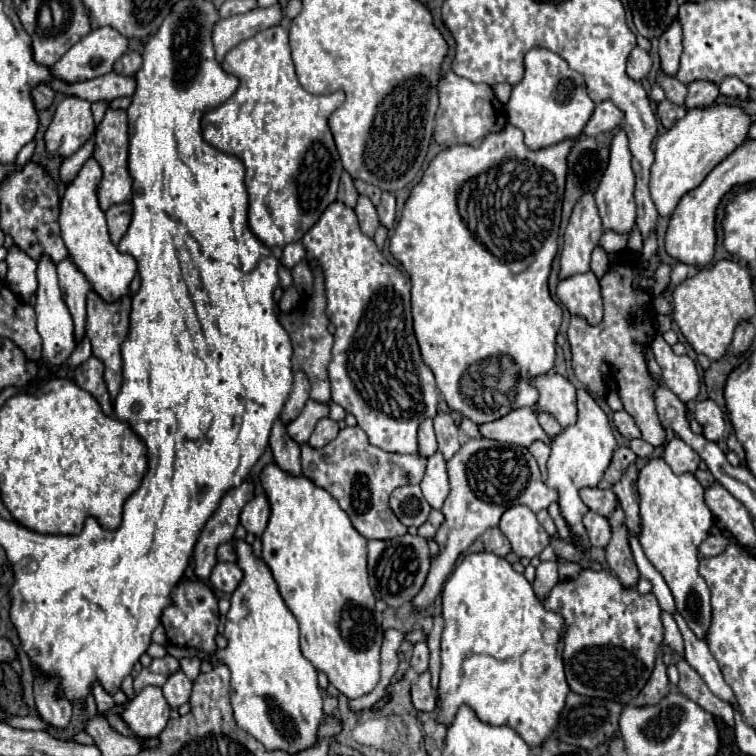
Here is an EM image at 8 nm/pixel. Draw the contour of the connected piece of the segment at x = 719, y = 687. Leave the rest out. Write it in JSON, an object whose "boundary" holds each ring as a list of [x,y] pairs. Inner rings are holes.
{"boundary":[[[678,612],[674,614],[674,618],[676,618],[676,624],[678,624],[678,628],[680,628],[682,636],[684,636],[686,662],[702,676],[702,680],[706,682],[706,686],[710,688],[712,694],[716,694],[720,700],[724,700],[724,702],[728,702],[730,706],[734,706],[736,710],[740,710],[732,688],[724,682],[722,672],[720,672],[720,668],[718,668],[718,662],[714,660],[712,652],[708,650],[708,644],[706,644],[704,640],[698,640],[698,638],[690,632],[688,624],[684,622],[684,618],[682,618]]]}

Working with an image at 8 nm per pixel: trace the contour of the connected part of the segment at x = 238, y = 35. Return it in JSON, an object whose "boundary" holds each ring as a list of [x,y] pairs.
{"boundary":[[[274,4],[270,8],[256,8],[244,16],[230,16],[218,20],[212,28],[212,42],[216,50],[216,60],[222,62],[226,52],[238,46],[242,40],[252,38],[254,34],[276,26],[280,22],[280,6]]]}

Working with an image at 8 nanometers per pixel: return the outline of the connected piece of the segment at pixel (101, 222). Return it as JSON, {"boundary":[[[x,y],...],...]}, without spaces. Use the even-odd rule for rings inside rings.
{"boundary":[[[94,158],[86,160],[82,170],[78,172],[76,180],[66,188],[66,194],[62,198],[60,208],[60,230],[62,240],[68,248],[70,260],[76,264],[76,268],[86,276],[92,290],[108,304],[118,304],[122,298],[130,298],[130,282],[136,274],[136,260],[128,254],[120,254],[118,248],[112,244],[106,228],[104,212],[100,210],[100,204],[96,200],[96,188],[100,182],[100,166]]]}

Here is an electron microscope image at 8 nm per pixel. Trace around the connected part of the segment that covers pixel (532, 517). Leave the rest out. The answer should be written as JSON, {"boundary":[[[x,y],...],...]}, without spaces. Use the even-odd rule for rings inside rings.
{"boundary":[[[512,506],[508,508],[498,528],[508,538],[512,552],[520,558],[538,556],[550,542],[550,536],[536,520],[536,514],[528,506]]]}

